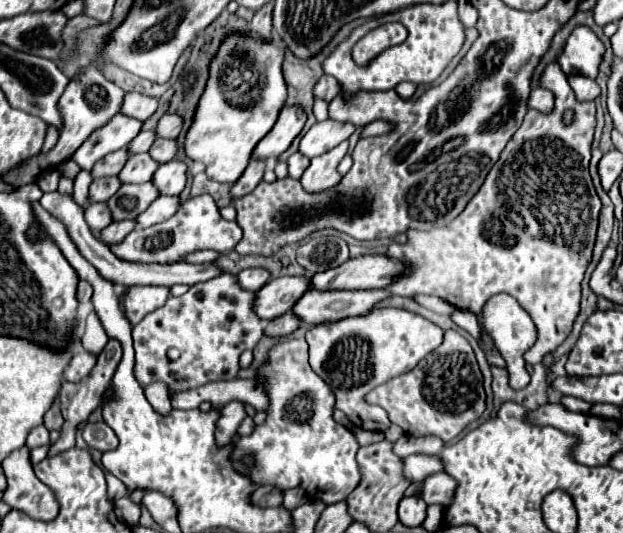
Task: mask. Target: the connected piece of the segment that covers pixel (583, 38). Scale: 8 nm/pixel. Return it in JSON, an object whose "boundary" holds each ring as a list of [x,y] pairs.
{"boundary":[[[579,24],[567,38],[567,44],[559,56],[559,64],[565,74],[577,72],[589,78],[597,78],[603,54],[605,44],[597,38],[597,34],[589,26]]]}

